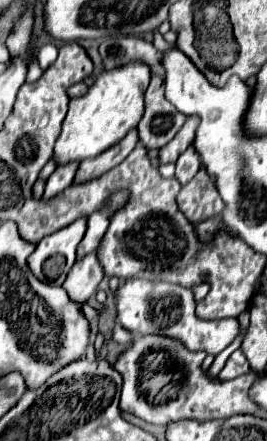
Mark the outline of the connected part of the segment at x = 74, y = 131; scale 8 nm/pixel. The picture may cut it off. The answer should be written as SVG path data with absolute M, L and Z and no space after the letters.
M131 61L127 65L103 71L95 77L95 83L81 97L69 101L69 113L63 121L63 131L55 143L55 159L57 163L67 163L75 159L95 157L119 143L129 129L137 127L143 117L143 97L149 87L151 71L143 61Z

